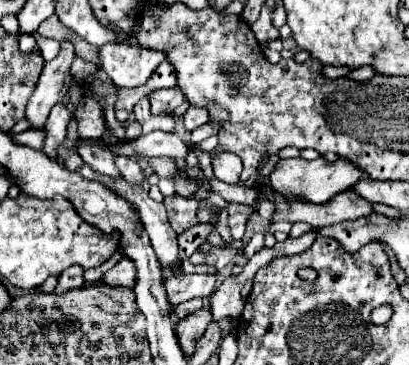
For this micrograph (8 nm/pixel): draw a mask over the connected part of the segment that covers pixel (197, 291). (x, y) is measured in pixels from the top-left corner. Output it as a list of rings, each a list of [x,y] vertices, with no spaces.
[[[183,274],[179,278],[163,278],[163,286],[169,298],[171,306],[177,306],[181,302],[193,300],[193,298],[203,298],[207,300],[213,294],[217,276],[209,274]]]

